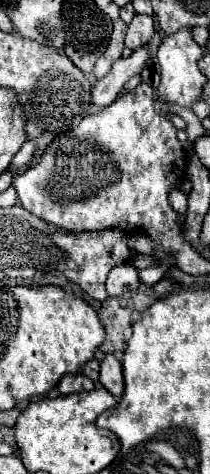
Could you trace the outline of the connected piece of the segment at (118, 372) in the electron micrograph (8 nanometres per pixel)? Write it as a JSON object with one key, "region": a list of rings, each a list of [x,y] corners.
{"region":[[[106,354],[100,364],[100,384],[114,394],[116,398],[124,392],[124,378],[122,378],[122,364],[116,360],[114,354]]]}

